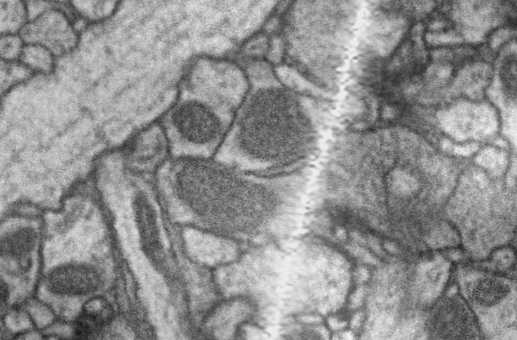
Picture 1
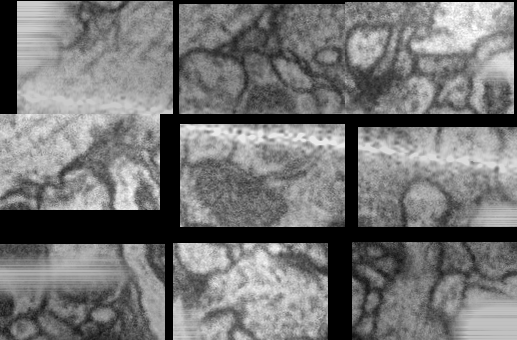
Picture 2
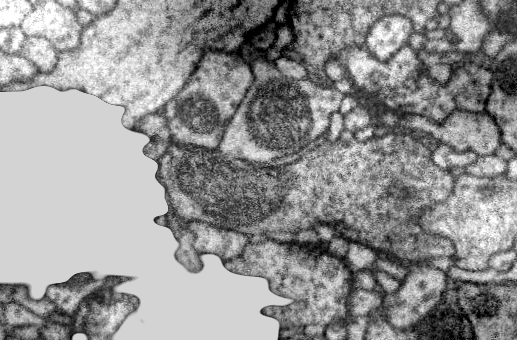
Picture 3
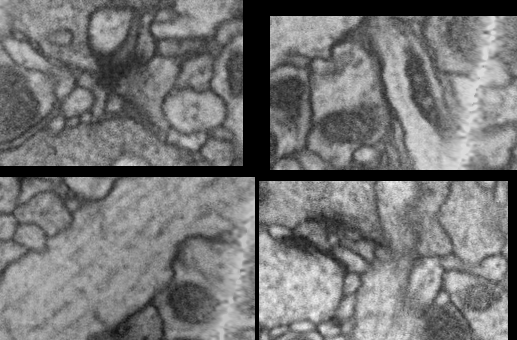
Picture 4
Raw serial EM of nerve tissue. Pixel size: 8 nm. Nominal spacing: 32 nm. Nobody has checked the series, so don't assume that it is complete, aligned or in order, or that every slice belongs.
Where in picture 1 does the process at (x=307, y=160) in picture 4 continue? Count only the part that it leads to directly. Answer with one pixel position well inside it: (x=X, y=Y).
(x=42, y=315)

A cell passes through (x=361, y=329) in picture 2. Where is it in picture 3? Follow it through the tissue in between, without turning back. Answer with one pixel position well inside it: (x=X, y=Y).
(x=362, y=303)

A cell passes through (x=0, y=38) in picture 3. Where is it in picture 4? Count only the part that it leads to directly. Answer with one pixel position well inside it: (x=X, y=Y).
(x=3, y=227)

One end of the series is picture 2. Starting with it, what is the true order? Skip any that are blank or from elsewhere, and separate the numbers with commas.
2, 4, 1, 3

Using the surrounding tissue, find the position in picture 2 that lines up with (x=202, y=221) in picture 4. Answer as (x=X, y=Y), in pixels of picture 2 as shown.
(x=205, y=34)

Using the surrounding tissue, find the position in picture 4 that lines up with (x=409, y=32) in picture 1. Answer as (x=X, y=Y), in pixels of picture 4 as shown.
(x=136, y=24)

